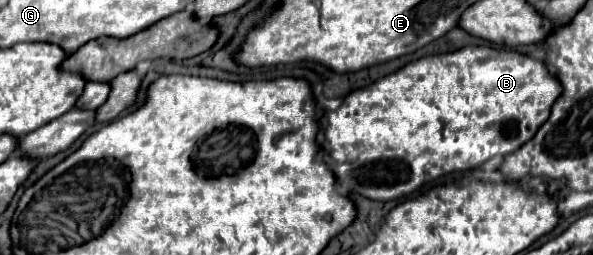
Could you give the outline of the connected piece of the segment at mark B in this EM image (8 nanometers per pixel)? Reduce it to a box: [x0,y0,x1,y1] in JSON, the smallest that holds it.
[322,45,562,201]

